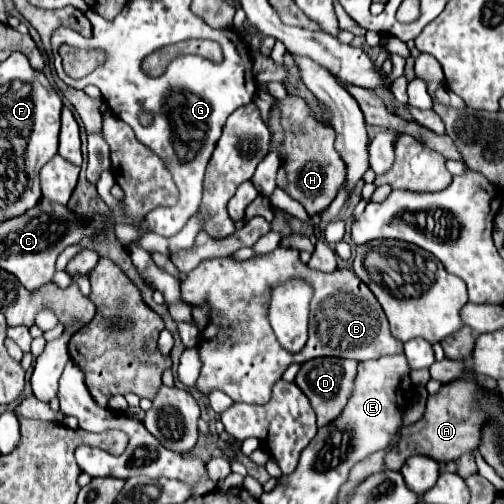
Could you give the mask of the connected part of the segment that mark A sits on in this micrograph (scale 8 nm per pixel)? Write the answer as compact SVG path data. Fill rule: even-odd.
M471 378L455 380L451 384L441 386L439 394L429 396L427 400L423 424L419 420L411 426L403 426L403 430L399 432L397 446L393 446L385 454L385 468L397 472L401 470L405 460L415 454L429 456L437 462L449 462L449 460L457 460L465 452L473 452L479 446L481 426L485 424L485 420L491 414L503 414L503 410L499 408L499 400L501 400L499 396L491 396L481 388L477 388L477 382Z

